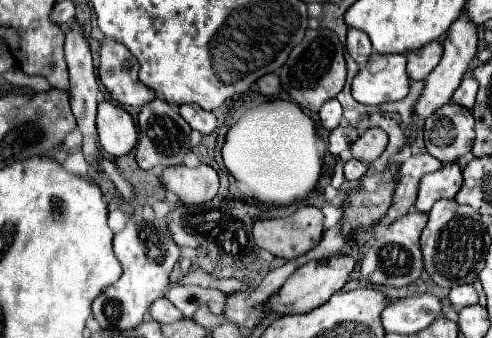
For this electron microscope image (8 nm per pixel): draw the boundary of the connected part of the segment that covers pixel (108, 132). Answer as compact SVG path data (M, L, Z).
M106 100L100 102L96 126L100 136L100 146L110 156L124 156L134 148L138 132L132 116L124 108L110 104Z

